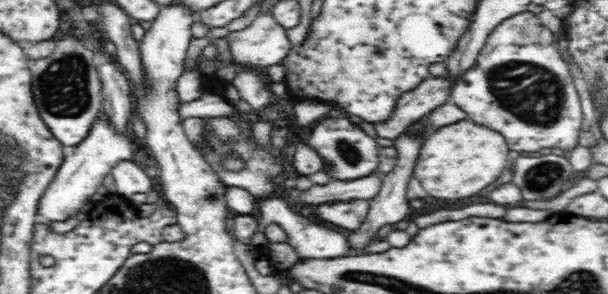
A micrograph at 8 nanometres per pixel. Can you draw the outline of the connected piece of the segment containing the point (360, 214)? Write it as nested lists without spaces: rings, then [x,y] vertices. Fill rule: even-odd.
[[[354,199],[346,202],[320,204],[316,207],[315,213],[316,217],[320,217],[322,221],[353,232],[364,223],[368,210],[368,201]]]

